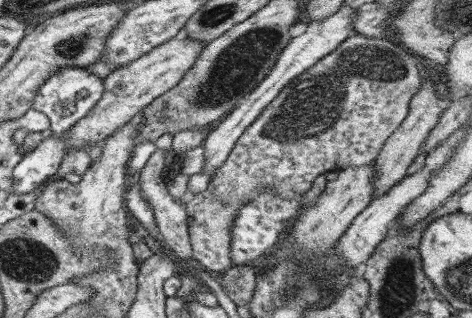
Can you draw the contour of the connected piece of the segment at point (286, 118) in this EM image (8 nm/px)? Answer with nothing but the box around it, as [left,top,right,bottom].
[185,35,425,275]

